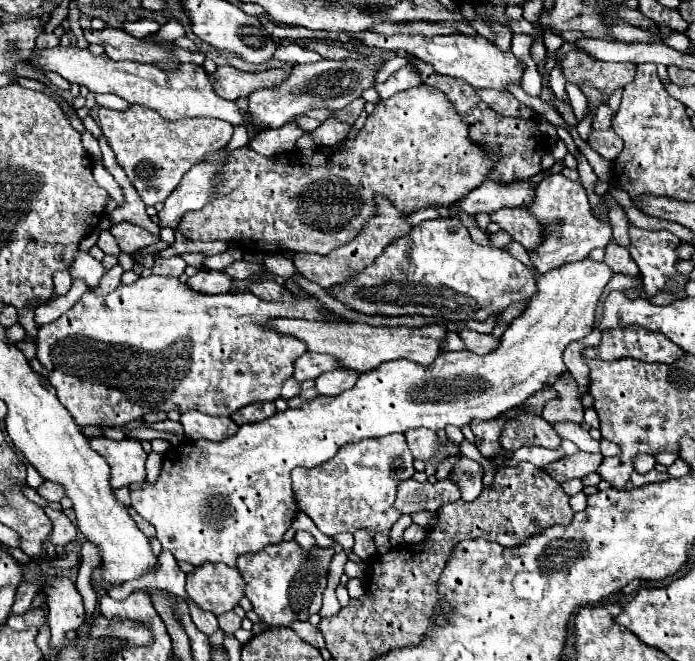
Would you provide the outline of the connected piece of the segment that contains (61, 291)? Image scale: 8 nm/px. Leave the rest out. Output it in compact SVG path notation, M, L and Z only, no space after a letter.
M69 270L56 271L53 275L53 282L55 293L57 295L65 295L72 285L72 277Z

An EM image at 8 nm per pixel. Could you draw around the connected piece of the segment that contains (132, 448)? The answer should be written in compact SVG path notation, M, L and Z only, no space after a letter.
M91 438L89 444L93 450L101 452L101 456L111 466L113 488L121 488L145 480L147 454L141 448L141 442L135 442L133 438L123 438L123 440Z

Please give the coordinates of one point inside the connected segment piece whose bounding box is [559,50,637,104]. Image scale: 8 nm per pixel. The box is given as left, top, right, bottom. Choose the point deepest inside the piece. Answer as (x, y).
(577, 67)

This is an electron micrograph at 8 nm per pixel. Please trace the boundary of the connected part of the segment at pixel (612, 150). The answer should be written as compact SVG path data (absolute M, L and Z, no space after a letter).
M611 128L601 132L591 132L587 142L595 152L599 152L607 160L615 160L623 148L623 140Z

